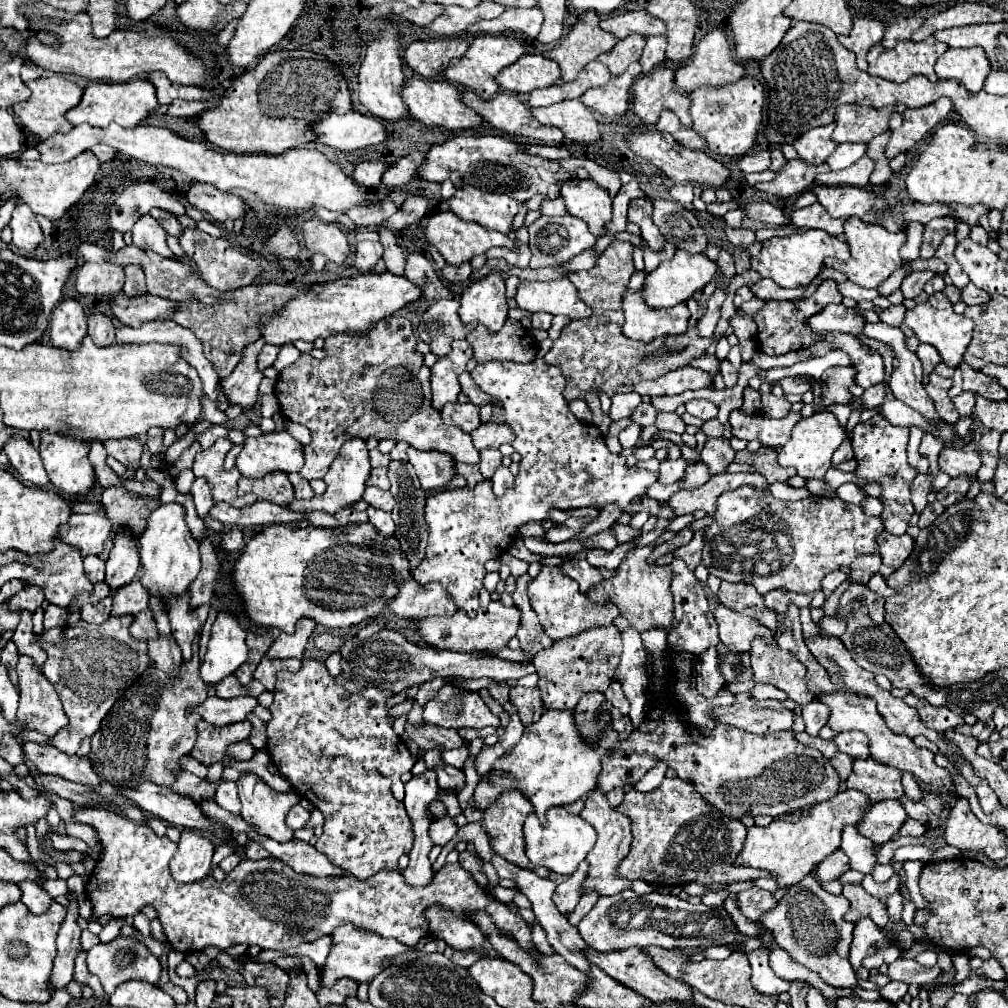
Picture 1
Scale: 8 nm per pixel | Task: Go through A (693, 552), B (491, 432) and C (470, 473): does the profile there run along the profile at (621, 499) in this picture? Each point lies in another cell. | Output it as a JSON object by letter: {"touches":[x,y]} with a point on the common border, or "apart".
{"A":"apart","B":{"touches":[511,430]},"C":{"touches":[475,485]}}

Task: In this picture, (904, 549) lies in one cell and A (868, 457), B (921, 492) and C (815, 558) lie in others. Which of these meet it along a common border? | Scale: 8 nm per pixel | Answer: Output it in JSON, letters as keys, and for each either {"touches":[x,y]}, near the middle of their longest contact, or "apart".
{"A":{"touches":[894,534]},"B":"apart","C":{"touches":[876,540]}}

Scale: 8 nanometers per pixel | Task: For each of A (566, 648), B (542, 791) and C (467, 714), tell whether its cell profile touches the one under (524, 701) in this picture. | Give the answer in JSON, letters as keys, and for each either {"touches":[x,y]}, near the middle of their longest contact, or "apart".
{"A":{"touches":[541,697]},"B":{"touches":[536,721]},"C":"apart"}

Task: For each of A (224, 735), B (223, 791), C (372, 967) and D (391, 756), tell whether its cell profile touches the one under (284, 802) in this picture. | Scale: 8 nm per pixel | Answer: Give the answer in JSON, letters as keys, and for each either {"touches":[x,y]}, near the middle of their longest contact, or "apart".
{"A":"apart","B":{"touches":[238,797]},"C":"apart","D":{"touches":[301,796]}}

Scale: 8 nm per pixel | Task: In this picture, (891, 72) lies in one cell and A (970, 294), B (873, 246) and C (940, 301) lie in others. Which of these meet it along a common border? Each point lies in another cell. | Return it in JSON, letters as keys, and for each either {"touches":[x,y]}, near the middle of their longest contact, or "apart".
{"A":"apart","B":"apart","C":"apart"}

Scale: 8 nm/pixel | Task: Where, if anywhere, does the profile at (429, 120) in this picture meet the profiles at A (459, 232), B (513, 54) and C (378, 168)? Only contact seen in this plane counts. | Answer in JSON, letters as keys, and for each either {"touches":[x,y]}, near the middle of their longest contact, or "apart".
{"A":"apart","B":{"touches":[452,83]},"C":"apart"}

